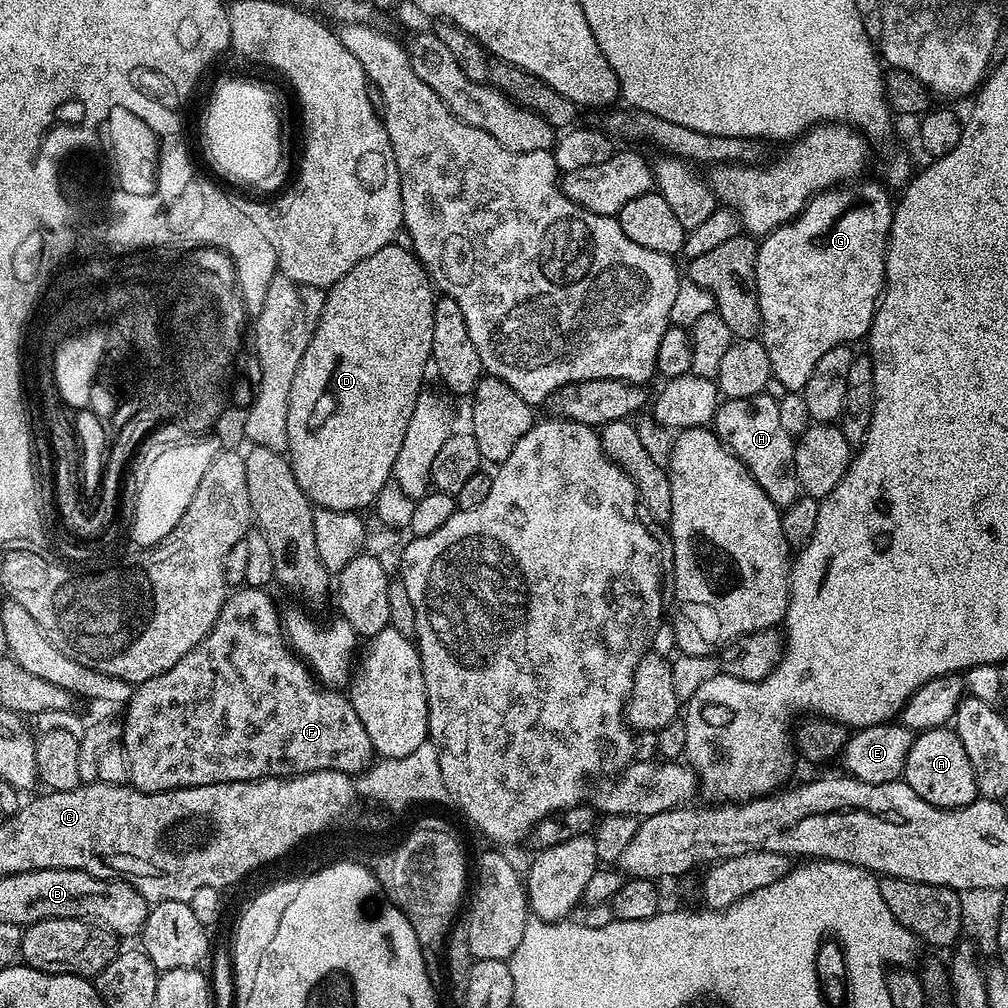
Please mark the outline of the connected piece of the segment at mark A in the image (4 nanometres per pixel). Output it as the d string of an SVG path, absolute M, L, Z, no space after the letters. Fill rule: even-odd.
M948 726L931 728L913 739L910 754L906 754L902 779L918 798L930 802L935 808L961 808L978 796L974 766L970 766L970 758L958 734Z

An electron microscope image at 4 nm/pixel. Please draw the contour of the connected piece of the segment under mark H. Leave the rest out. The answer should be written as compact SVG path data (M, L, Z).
M763 390L748 397L724 398L717 403L711 427L724 447L750 470L754 482L766 490L770 502L783 510L792 505L801 495L798 474L794 470L794 437L782 427L780 402Z

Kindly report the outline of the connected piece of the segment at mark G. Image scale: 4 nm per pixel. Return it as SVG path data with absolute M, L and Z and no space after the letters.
M865 178L857 179L855 182L845 182L837 187L828 188L824 192L819 192L818 195L812 197L809 200L808 205L801 210L797 216L794 217L792 221L788 224L784 224L780 228L774 229L774 231L768 233L767 236L763 237L759 241L757 250L756 250L756 281L758 282L758 302L760 303L760 322L762 325L762 343L765 348L765 352L768 355L767 361L767 371L770 373L770 376L778 381L782 382L782 385L788 388L789 392L799 392L803 393L806 382L810 382L810 373L813 372L814 366L822 359L822 354L826 354L826 350L834 350L834 346L839 344L851 345L852 340L863 341L867 337L868 332L872 329L872 319L876 313L876 306L880 302L881 295L884 290L884 259L888 253L888 235L890 234L890 226L892 225L892 210L894 207L893 197L888 197L888 192L880 184L875 184L872 180L864 180Z

